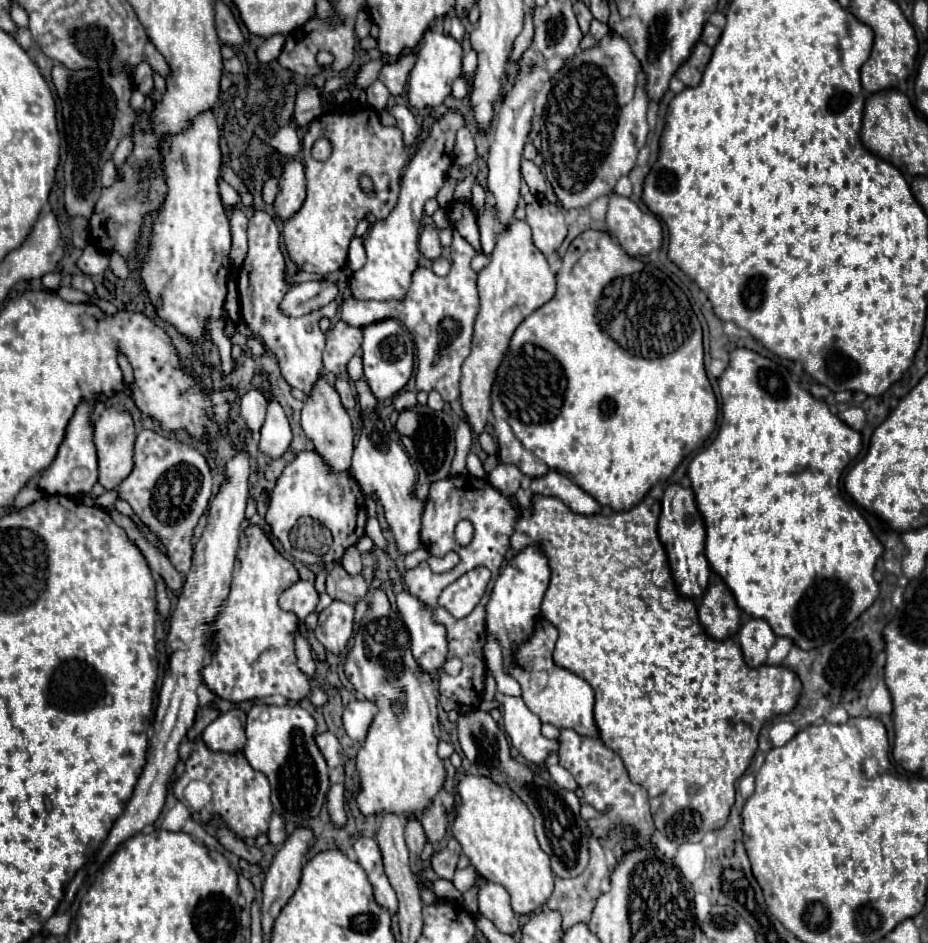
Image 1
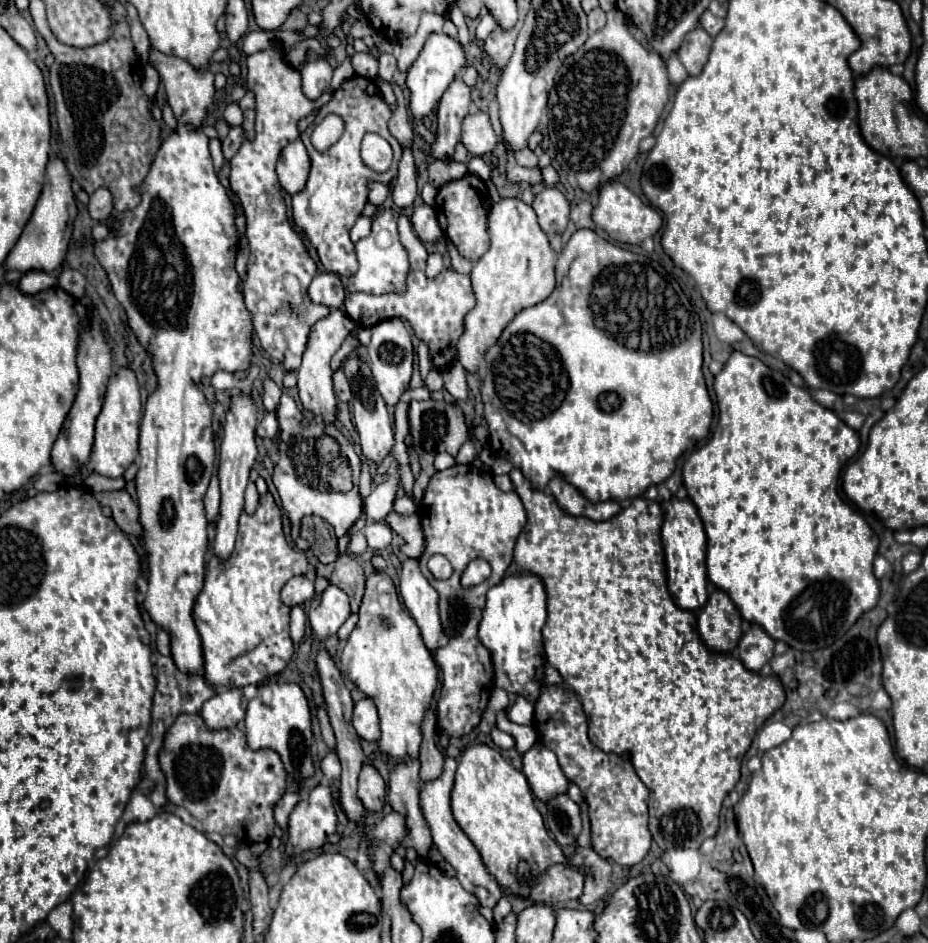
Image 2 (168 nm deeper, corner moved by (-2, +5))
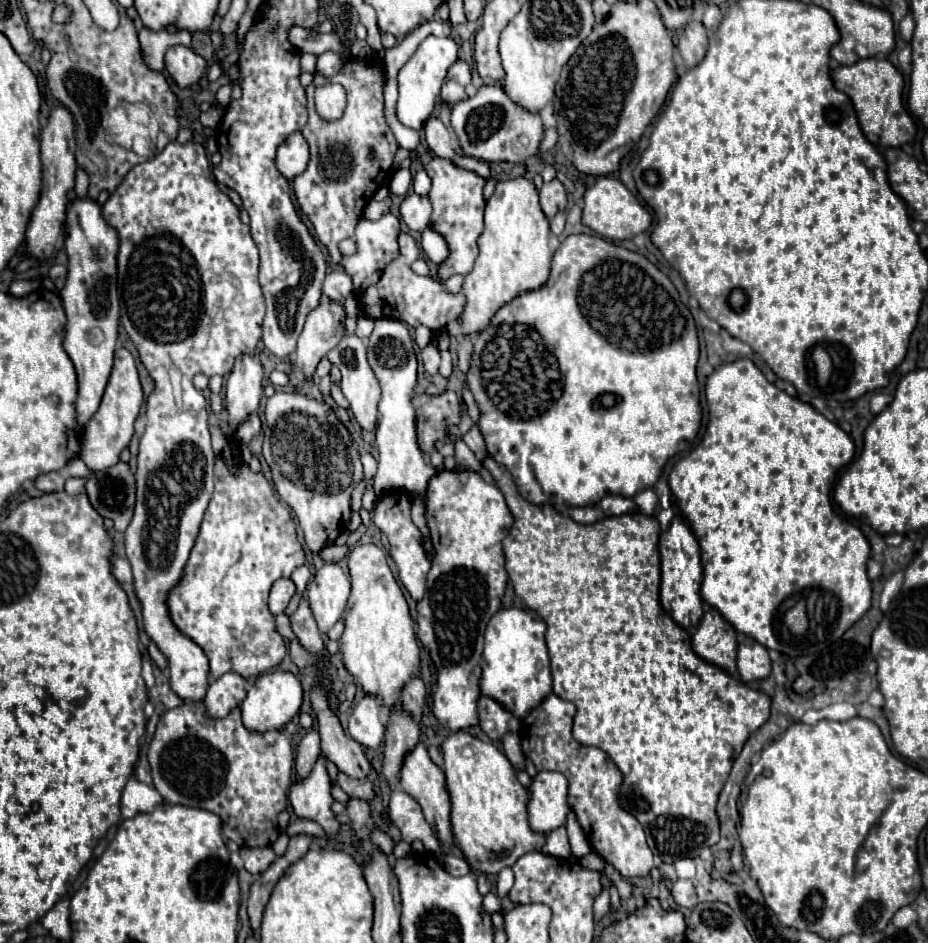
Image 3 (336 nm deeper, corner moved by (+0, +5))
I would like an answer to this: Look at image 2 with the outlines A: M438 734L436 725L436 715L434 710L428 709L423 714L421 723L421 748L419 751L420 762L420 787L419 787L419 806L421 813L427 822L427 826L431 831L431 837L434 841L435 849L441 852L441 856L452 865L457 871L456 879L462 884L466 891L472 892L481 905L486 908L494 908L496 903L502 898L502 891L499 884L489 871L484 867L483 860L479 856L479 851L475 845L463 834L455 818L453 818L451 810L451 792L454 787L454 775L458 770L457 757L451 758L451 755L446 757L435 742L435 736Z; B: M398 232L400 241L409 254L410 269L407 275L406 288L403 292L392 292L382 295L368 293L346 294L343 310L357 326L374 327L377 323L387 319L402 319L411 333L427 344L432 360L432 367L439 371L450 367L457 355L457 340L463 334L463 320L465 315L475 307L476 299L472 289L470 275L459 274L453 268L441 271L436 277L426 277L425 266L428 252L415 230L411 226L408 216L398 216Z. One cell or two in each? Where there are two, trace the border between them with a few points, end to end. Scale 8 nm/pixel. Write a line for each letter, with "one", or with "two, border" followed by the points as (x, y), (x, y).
A: two, border (445, 757), (443, 759), (442, 771), (435, 778), (422, 781)
B: one

